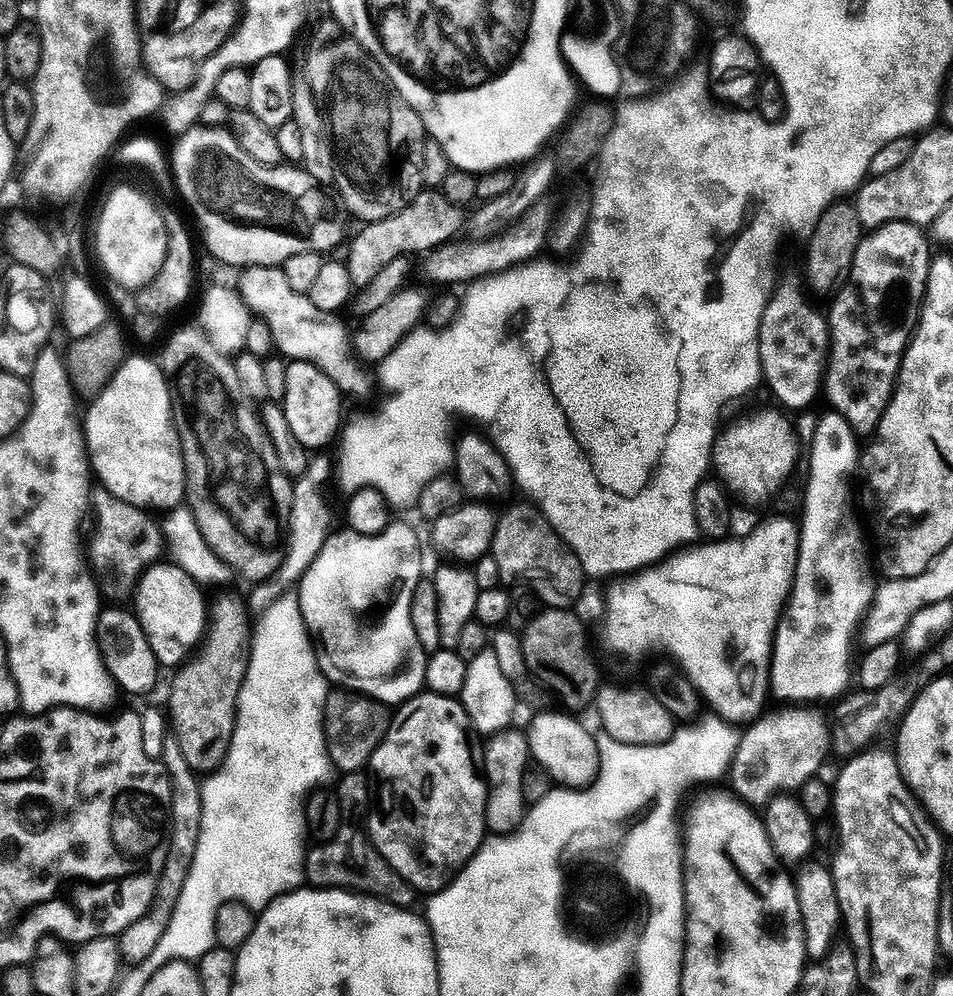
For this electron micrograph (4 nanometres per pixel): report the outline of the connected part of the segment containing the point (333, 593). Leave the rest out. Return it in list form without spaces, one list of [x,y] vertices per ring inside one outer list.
[[[396,522],[389,523],[388,527],[373,536],[363,536],[351,530],[343,531],[333,531],[324,539],[324,545],[318,550],[314,562],[310,562],[310,566],[300,577],[298,581],[300,609],[304,615],[304,621],[308,623],[309,633],[315,634],[318,640],[318,635],[320,635],[321,641],[319,640],[319,643],[323,655],[326,658],[326,655],[328,655],[329,660],[338,671],[345,672],[352,680],[357,680],[364,687],[361,689],[371,696],[373,700],[379,700],[385,706],[399,706],[424,688],[424,671],[428,661],[423,646],[418,642],[418,634],[414,634],[414,626],[410,622],[410,598],[414,594],[414,586],[422,579],[422,572],[420,572],[420,540],[416,537],[416,532],[410,525],[396,524]]]

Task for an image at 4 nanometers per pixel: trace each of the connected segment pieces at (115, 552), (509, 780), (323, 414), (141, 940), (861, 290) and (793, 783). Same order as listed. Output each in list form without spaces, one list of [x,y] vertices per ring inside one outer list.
[[[102,486],[97,487],[97,492],[95,489],[90,502],[97,524],[96,537],[92,540],[92,552],[97,556],[95,567],[105,568],[118,587],[135,589],[140,573],[162,556],[162,532],[157,521],[155,524],[143,507],[122,502]]]
[[[508,726],[503,731],[493,732],[487,737],[484,749],[484,778],[488,782],[488,801],[484,811],[484,823],[492,834],[512,832],[520,825],[526,811],[526,801],[522,794],[525,772],[530,768],[528,737],[523,731],[515,732]]]
[[[288,360],[284,368],[284,400],[282,407],[286,414],[286,422],[290,422],[290,430],[294,430],[294,438],[302,442],[309,450],[320,450],[323,444],[337,439],[342,428],[340,420],[340,399],[342,393],[318,366],[305,360]]]
[[[169,734],[164,743],[164,769],[172,783],[172,805],[168,808],[170,827],[166,832],[168,853],[164,859],[164,870],[160,874],[160,881],[156,883],[156,897],[148,912],[138,922],[130,922],[126,930],[118,937],[121,961],[129,965],[141,964],[147,956],[158,946],[158,938],[166,930],[170,922],[170,914],[174,914],[174,902],[178,902],[178,894],[182,890],[182,882],[186,882],[186,874],[190,874],[190,862],[194,862],[194,850],[198,846],[198,834],[202,822],[202,798],[200,797],[201,781],[197,773],[182,758],[182,750],[178,746],[176,737]]]
[[[895,220],[889,224],[884,224],[881,228],[869,231],[861,239],[858,250],[854,254],[854,262],[850,266],[850,274],[847,281],[840,285],[838,291],[831,297],[832,309],[827,309],[826,319],[828,321],[828,359],[822,375],[822,396],[828,399],[831,411],[842,414],[849,427],[856,434],[868,432],[875,433],[876,425],[880,423],[880,416],[886,410],[888,401],[892,398],[892,389],[896,386],[896,374],[900,370],[900,364],[904,361],[904,354],[908,351],[908,341],[914,331],[914,321],[920,315],[920,305],[924,303],[924,284],[928,281],[928,265],[930,263],[930,251],[928,244],[930,240],[927,235],[924,236],[919,227],[915,224],[907,224],[905,220]]]
[[[784,706],[781,712],[769,711],[751,721],[739,737],[736,755],[730,765],[730,780],[766,780],[770,776],[786,778],[790,790],[799,790],[817,775],[824,755],[830,752],[830,724],[808,706]]]

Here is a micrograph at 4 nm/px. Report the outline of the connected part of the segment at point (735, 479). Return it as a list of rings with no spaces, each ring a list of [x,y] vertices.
[[[783,411],[780,412],[756,412],[753,416],[744,416],[725,432],[723,429],[712,446],[711,463],[724,475],[722,480],[727,491],[737,492],[752,504],[770,499],[787,482],[800,452],[791,422],[783,416]]]

